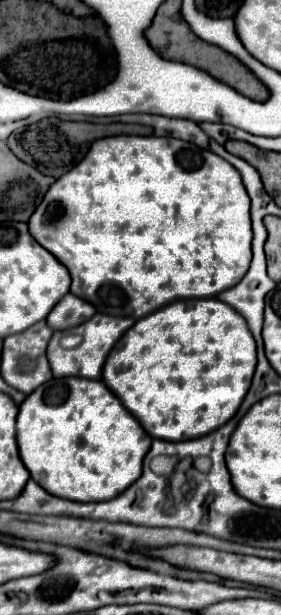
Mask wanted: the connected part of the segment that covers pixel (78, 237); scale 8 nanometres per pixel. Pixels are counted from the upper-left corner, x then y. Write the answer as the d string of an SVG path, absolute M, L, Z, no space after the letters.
M118 135L118 137L96 139L90 145L84 159L78 165L74 165L72 171L64 173L64 177L60 177L48 189L42 203L36 207L36 211L32 213L32 217L28 221L28 231L44 249L48 249L68 269L68 273L72 277L72 285L70 285L72 295L88 301L100 313L134 317L134 319L140 319L148 313L154 313L156 309L160 309L166 303L172 303L176 299L214 297L214 295L230 289L232 285L236 285L236 281L240 281L240 277L244 277L244 273L248 271L250 259L252 259L252 251L250 251L250 243L252 243L250 201L248 201L248 193L240 181L240 173L236 169L232 169L232 165L228 165L228 161L224 161L222 157L216 157L216 153L212 153L208 149L200 149L200 147L186 143L186 141L170 139L170 137Z

